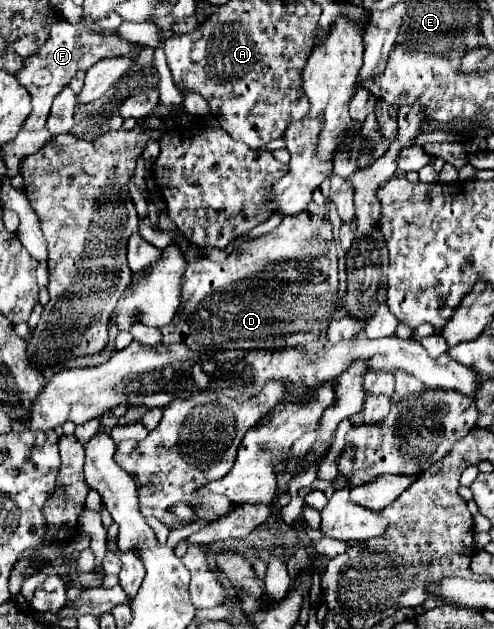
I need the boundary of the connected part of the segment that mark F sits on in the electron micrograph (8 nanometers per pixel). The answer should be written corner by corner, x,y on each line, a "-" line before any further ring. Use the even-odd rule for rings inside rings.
54,21
50,25
48,41
32,57
24,59
24,69
18,73
20,83
28,89
30,97
32,97
32,113
28,115
28,121
24,123
24,127
30,131
44,129
54,97
70,83
70,79
78,71
90,69
100,59
128,53
128,49
132,49
132,43
128,43
116,35
100,35
100,33
94,33
80,25
70,25
68,21

